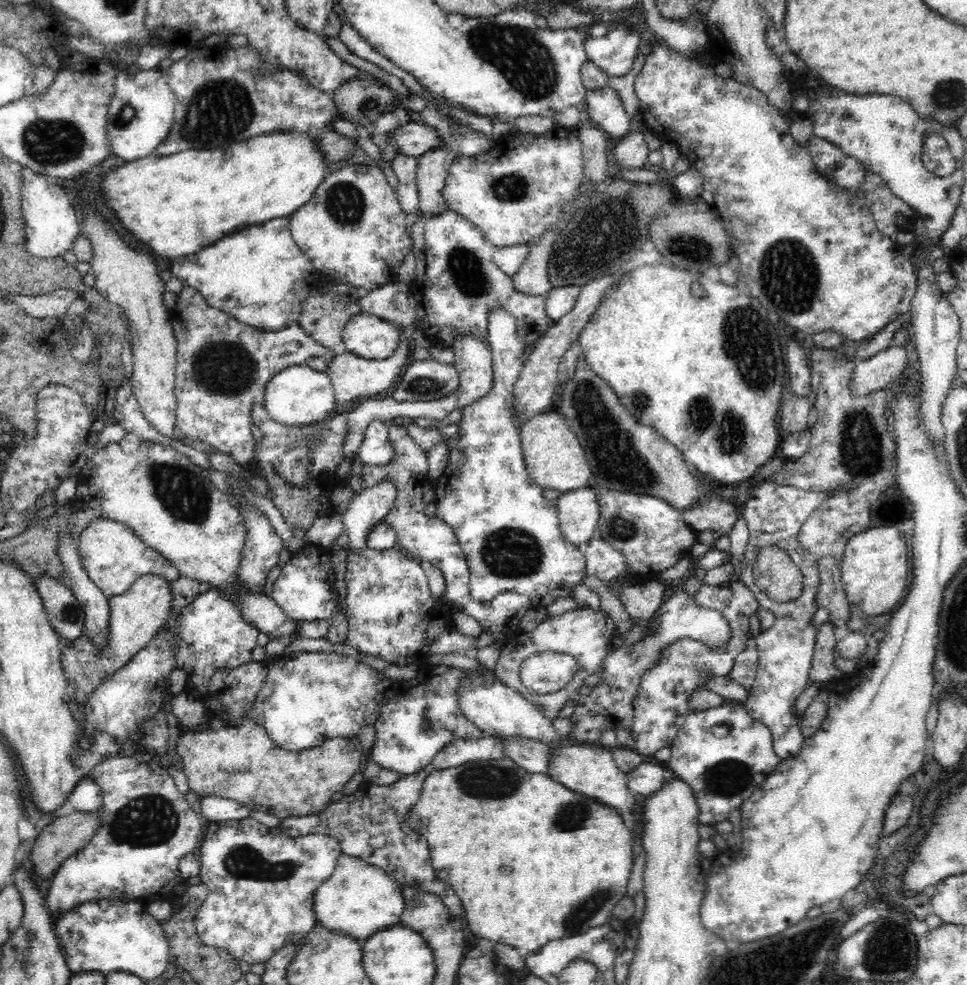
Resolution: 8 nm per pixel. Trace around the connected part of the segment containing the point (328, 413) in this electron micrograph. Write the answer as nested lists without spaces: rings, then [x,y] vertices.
[[[306,363],[288,365],[270,379],[265,390],[265,408],[270,417],[282,425],[312,424],[332,416],[335,393],[332,381],[324,371],[316,371]]]

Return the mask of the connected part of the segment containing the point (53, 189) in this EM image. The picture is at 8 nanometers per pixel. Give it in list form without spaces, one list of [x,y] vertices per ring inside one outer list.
[[[23,167],[21,170],[21,205],[26,219],[25,244],[30,255],[35,257],[63,256],[80,234],[81,224],[78,222],[76,206],[72,206],[72,197],[58,184],[50,184],[50,180],[42,173]]]

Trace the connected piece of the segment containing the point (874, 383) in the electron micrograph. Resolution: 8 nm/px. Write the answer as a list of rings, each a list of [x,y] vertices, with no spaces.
[[[892,344],[874,356],[855,361],[849,376],[849,390],[856,396],[867,396],[883,390],[894,382],[908,363],[904,346]]]

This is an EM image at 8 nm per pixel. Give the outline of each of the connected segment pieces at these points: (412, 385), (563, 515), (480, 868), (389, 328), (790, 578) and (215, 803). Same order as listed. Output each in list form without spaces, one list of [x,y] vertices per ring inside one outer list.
[[[435,359],[413,360],[392,390],[397,402],[431,402],[444,399],[459,388],[459,374],[453,364]]]
[[[590,488],[560,493],[556,506],[559,527],[571,544],[589,542],[597,533],[599,502]]]
[[[509,757],[502,760],[470,760],[454,768],[434,770],[423,783],[420,800],[410,808],[405,818],[406,824],[418,834],[422,834],[430,844],[430,860],[438,878],[446,880],[448,885],[460,896],[464,907],[464,918],[470,932],[476,938],[486,938],[492,944],[509,944],[525,954],[535,953],[550,940],[567,936],[583,935],[588,929],[602,926],[611,916],[612,909],[624,896],[635,854],[635,835],[630,832],[625,818],[619,810],[609,808],[592,797],[570,790],[559,784],[546,773],[530,773],[520,768]]]
[[[364,312],[352,316],[341,333],[346,350],[368,360],[392,356],[404,329]]]
[[[768,546],[758,554],[755,583],[776,602],[790,603],[802,594],[802,571],[780,548]]]
[[[202,795],[200,797],[202,815],[208,822],[222,822],[224,820],[244,820],[250,818],[250,809],[239,804],[237,800],[226,799],[218,795]]]

